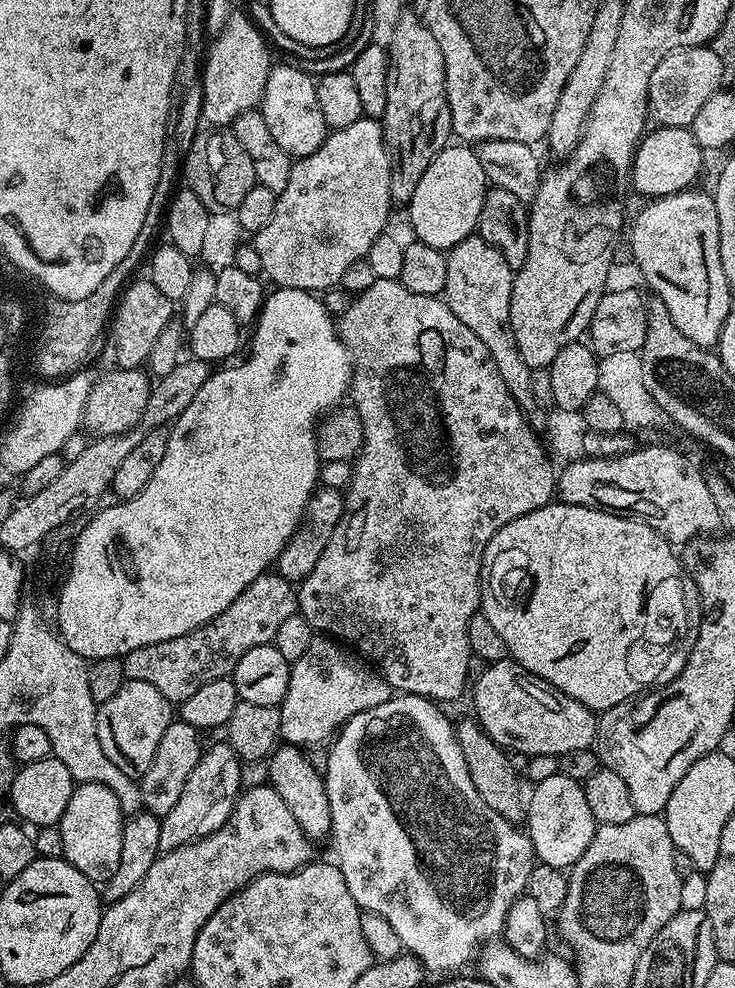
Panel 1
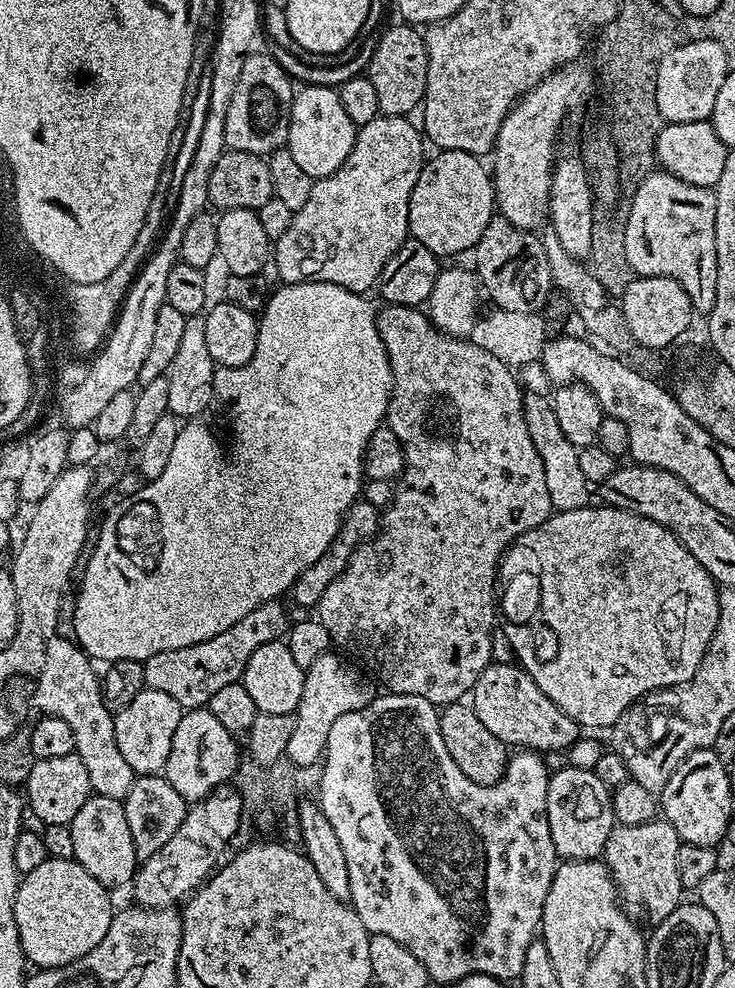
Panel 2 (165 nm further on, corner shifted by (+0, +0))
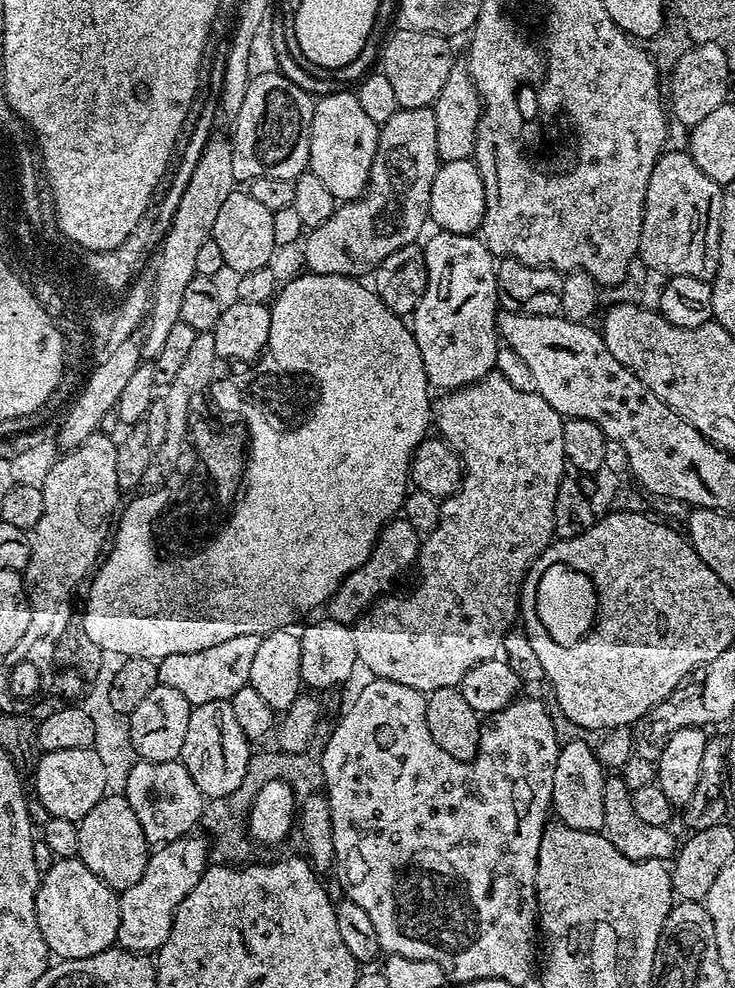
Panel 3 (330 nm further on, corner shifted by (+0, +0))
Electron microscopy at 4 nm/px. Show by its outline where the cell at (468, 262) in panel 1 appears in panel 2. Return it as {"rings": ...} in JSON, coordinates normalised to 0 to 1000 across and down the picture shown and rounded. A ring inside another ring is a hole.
{"rings":[[[737,401],[713,402],[713,422],[716,435],[721,435],[721,447],[727,447],[727,455],[737,464],[737,476],[743,476],[743,500],[748,500],[752,515],[759,518],[786,516],[801,509],[803,491],[792,484],[792,475],[786,473],[786,454],[765,439],[765,431],[759,431],[759,419],[754,419],[750,408]]]}

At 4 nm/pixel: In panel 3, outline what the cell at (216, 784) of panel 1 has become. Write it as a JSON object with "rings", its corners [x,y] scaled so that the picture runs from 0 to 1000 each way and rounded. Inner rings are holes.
{"rings":[[[257,844],[216,855],[203,865],[199,881],[193,881],[193,889],[188,889],[188,893],[182,893],[182,897],[170,903],[162,904],[163,932],[158,946],[162,959],[186,966],[212,966],[226,949],[231,949],[231,937],[242,917],[248,917],[248,909],[253,909],[253,905],[269,897],[269,889],[275,889],[286,877],[284,851],[276,845],[267,845]]]}

